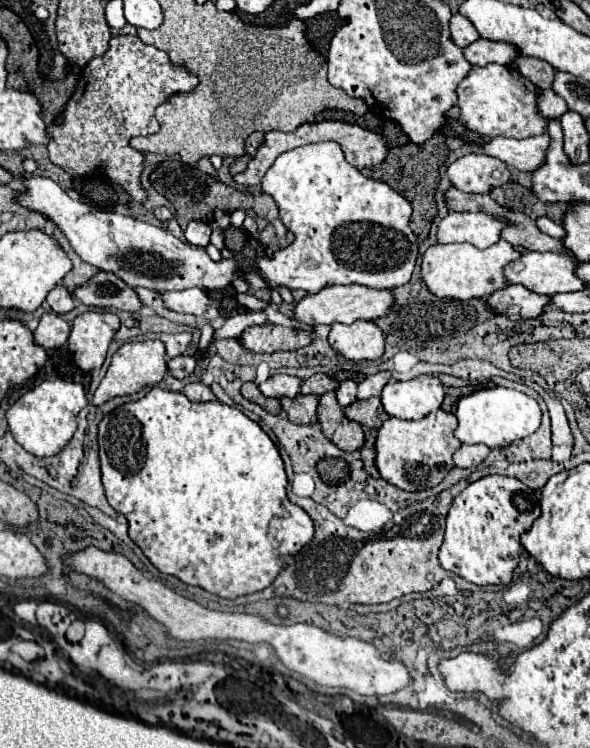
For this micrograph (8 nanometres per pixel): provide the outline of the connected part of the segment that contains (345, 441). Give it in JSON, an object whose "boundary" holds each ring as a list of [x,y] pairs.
{"boundary":[[[328,391],[320,397],[318,405],[318,421],[322,425],[322,433],[342,451],[358,451],[364,445],[364,433],[360,423],[352,423],[342,413],[342,407],[336,399],[334,391]]]}

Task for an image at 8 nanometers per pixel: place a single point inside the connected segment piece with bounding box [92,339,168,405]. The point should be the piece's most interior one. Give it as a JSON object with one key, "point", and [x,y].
{"point":[137,364]}

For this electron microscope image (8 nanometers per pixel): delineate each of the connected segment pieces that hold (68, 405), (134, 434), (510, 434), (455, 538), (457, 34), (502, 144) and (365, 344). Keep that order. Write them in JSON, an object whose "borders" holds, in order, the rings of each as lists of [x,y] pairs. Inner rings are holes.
{"borders":[[[[46,379],[26,395],[22,395],[8,411],[8,427],[14,439],[36,457],[50,457],[64,449],[64,445],[72,439],[76,431],[76,419],[82,407],[86,407],[84,387],[80,383],[64,381],[64,379]]],[[[152,387],[142,399],[116,407],[112,413],[108,413],[100,421],[100,425],[98,425],[98,445],[100,445],[102,485],[104,485],[106,499],[118,513],[122,513],[128,519],[130,539],[142,549],[142,553],[150,559],[150,563],[160,573],[174,575],[186,585],[202,587],[202,589],[206,589],[206,591],[210,591],[218,597],[226,597],[226,599],[236,599],[240,595],[262,591],[282,571],[284,557],[298,553],[314,537],[314,523],[308,517],[308,513],[300,511],[300,507],[290,503],[288,497],[286,497],[288,479],[286,479],[284,461],[278,453],[278,447],[268,437],[268,433],[256,421],[246,417],[238,407],[230,407],[230,405],[222,404],[216,400],[196,403],[190,401],[184,393],[164,391],[160,387]]],[[[492,387],[492,389],[480,389],[472,395],[466,395],[458,401],[456,409],[458,427],[454,435],[468,445],[484,443],[488,447],[506,447],[516,439],[532,435],[540,427],[542,411],[536,399],[528,397],[522,391],[506,389],[506,387]]],[[[488,475],[470,483],[450,505],[444,543],[438,551],[440,565],[476,585],[508,585],[520,561],[520,535],[540,513],[536,491],[518,479]]],[[[456,13],[450,19],[450,31],[452,31],[452,41],[458,47],[468,47],[468,43],[480,39],[480,35],[476,35],[476,27],[472,27],[472,23],[468,23],[468,19],[464,19],[464,15],[460,13]]],[[[548,133],[528,139],[494,137],[486,145],[482,145],[480,151],[504,161],[508,167],[532,173],[536,171],[536,167],[540,167],[540,163],[544,163],[544,155],[548,153],[548,143],[550,143]]],[[[358,319],[350,325],[334,323],[328,335],[330,345],[352,361],[374,361],[384,353],[384,333],[374,321]]]]}

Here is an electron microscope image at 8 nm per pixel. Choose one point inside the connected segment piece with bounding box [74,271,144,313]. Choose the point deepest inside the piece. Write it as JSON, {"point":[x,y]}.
{"point":[104,289]}

